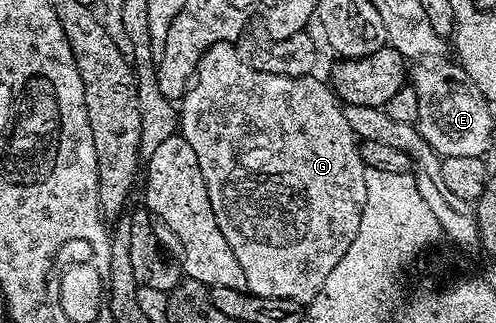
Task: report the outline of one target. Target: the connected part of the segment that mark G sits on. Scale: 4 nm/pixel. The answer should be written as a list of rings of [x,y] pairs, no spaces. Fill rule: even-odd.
[[[219,43],[204,54],[198,64],[196,80],[186,90],[186,96],[180,101],[180,135],[196,151],[196,159],[200,162],[200,171],[204,175],[204,183],[208,187],[208,199],[212,199],[212,211],[216,211],[216,223],[220,223],[220,231],[224,231],[224,239],[228,239],[228,247],[232,247],[232,255],[240,267],[244,267],[246,289],[257,297],[268,299],[292,299],[308,303],[316,299],[320,287],[324,287],[324,279],[328,279],[332,267],[344,259],[344,251],[352,247],[352,239],[356,239],[356,231],[360,231],[360,215],[364,215],[363,165],[358,151],[359,138],[348,127],[348,119],[344,119],[344,108],[335,92],[325,80],[317,81],[317,76],[285,77],[272,75],[252,66],[244,60],[227,43]]]

